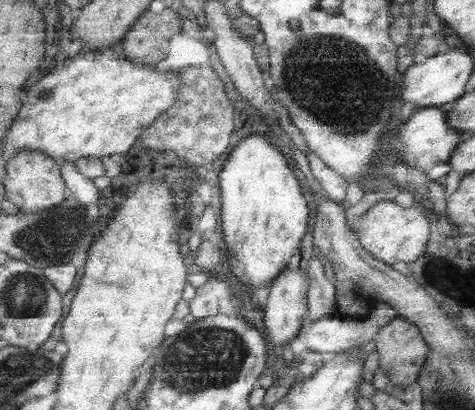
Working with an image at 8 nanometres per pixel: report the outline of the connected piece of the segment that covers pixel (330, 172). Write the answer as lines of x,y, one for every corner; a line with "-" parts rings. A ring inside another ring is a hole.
310,149
307,153
310,160
310,168
314,177
320,182
325,191
325,195
343,205
347,197
347,189
349,189
350,181
341,175
337,170
334,170
321,156
318,156

